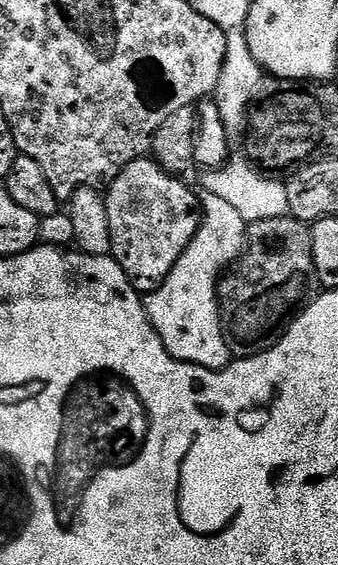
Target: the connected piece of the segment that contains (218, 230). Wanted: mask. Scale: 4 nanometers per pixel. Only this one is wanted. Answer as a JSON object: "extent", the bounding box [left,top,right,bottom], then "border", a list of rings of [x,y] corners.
{"extent":[144,191,248,371],"border":[[[204,191],[198,202],[202,208],[200,228],[194,233],[190,245],[178,257],[174,269],[162,281],[157,291],[147,292],[144,312],[154,325],[162,345],[178,361],[193,363],[211,371],[221,371],[233,362],[234,356],[226,345],[226,337],[220,320],[220,296],[218,288],[225,271],[244,253],[248,238],[248,223],[223,197]]]}

